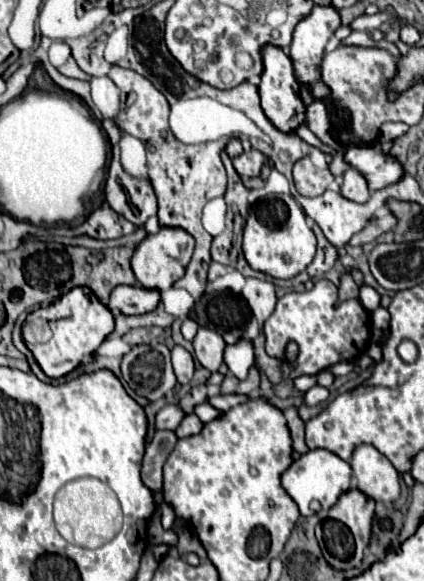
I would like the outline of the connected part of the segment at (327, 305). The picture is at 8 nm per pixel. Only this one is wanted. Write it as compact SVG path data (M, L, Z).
M321 279L315 283L311 291L285 293L283 297L279 297L275 311L263 323L267 355L279 359L281 363L289 363L285 355L287 343L293 341L299 345L297 359L289 363L291 379L297 379L301 375L319 375L331 365L341 361L353 361L367 351L373 329L371 315L365 311L359 299L347 299L345 303L341 303L339 309L335 309L335 301L337 301L337 287L331 281Z

